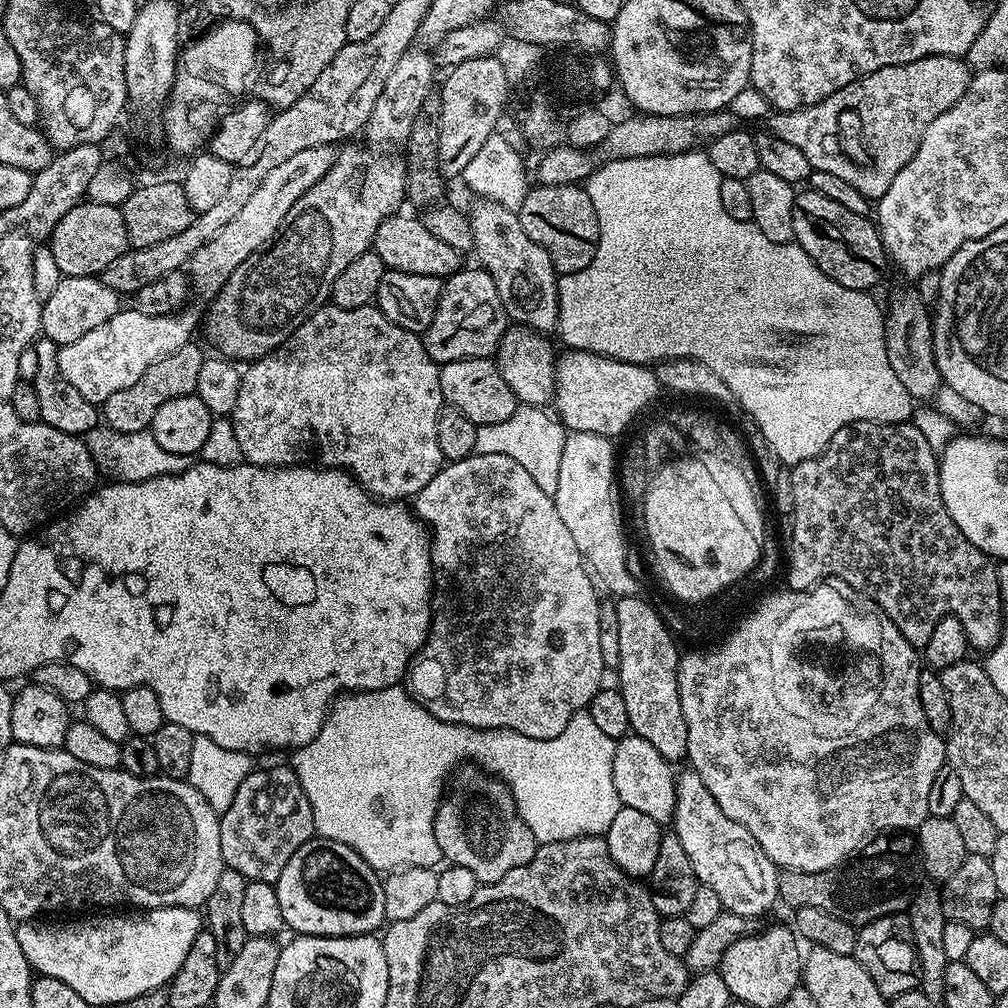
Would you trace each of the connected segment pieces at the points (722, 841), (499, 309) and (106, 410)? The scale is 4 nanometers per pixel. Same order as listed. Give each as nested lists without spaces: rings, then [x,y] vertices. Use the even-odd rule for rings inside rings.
[[[685,770],[677,775],[676,809],[670,824],[676,827],[674,835],[686,849],[697,881],[722,898],[724,911],[755,918],[778,904],[781,869],[768,857],[766,850],[758,846],[758,838],[754,838],[746,826],[722,814],[722,806],[714,802],[714,794],[706,790],[706,782],[702,782],[698,773]]]
[[[464,266],[461,267],[459,272],[452,273],[443,281],[438,306],[434,310],[434,322],[430,322],[430,326],[422,334],[424,349],[428,351],[432,361],[438,365],[455,360],[465,360],[466,358],[491,357],[504,336],[505,327],[506,317],[502,306],[502,298],[498,298],[494,278],[490,278],[490,274],[485,268]]]
[[[189,342],[186,346],[178,346],[174,354],[166,354],[134,386],[126,386],[126,390],[118,390],[106,398],[102,406],[102,420],[105,425],[119,432],[142,432],[152,427],[152,419],[158,406],[162,402],[170,402],[170,398],[182,398],[193,395],[198,384],[198,374],[201,372],[206,352],[196,345],[196,342]]]

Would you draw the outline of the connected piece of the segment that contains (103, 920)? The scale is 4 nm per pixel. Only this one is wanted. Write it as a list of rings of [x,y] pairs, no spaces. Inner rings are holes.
[[[150,908],[136,914],[125,924],[122,917],[108,915],[112,914],[92,914],[89,920],[72,918],[69,924],[47,924],[44,918],[17,923],[18,946],[22,946],[22,954],[26,954],[33,973],[66,982],[66,986],[86,998],[90,1006],[111,1006],[114,1002],[126,1002],[130,998],[138,998],[138,994],[167,986],[174,974],[178,974],[178,966],[182,966],[190,946],[194,946],[194,938],[202,930],[201,913],[194,908]]]

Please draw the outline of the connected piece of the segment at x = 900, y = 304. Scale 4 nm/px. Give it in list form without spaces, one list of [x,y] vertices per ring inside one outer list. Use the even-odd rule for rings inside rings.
[[[910,286],[900,292],[886,308],[884,321],[884,337],[886,338],[886,354],[890,358],[890,366],[898,382],[906,386],[913,401],[928,402],[935,397],[941,386],[940,371],[934,358],[934,342],[932,341],[932,317],[929,305],[924,304],[917,289]]]

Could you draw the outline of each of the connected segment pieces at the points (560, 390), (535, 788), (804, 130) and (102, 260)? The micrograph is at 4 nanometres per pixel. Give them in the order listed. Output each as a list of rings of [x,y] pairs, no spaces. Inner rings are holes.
[[[575,350],[565,351],[556,361],[554,412],[569,433],[589,431],[590,434],[616,438],[619,432],[627,430],[628,423],[661,392],[655,371],[642,364]]]
[[[403,687],[369,692],[346,692],[336,697],[324,719],[322,730],[309,744],[291,753],[290,767],[310,798],[315,835],[322,840],[342,842],[381,874],[398,868],[436,868],[441,863],[440,847],[434,838],[436,811],[445,795],[444,779],[457,766],[471,761],[475,767],[495,774],[512,791],[516,812],[530,826],[537,845],[573,840],[579,836],[604,836],[621,802],[614,790],[616,741],[601,730],[588,711],[574,714],[570,726],[558,738],[526,738],[505,728],[467,728],[442,722],[421,706]]]
[[[927,56],[898,66],[882,66],[882,70],[871,72],[842,86],[842,90],[822,98],[822,102],[789,112],[773,111],[767,117],[766,128],[782,138],[782,142],[790,142],[790,146],[795,146],[810,161],[814,172],[826,170],[826,174],[834,174],[837,178],[850,182],[850,186],[859,190],[867,200],[879,202],[886,190],[890,190],[890,182],[894,182],[898,170],[902,170],[902,166],[906,166],[906,162],[914,158],[922,142],[922,134],[926,134],[926,126],[930,126],[930,122],[934,122],[938,114],[950,110],[954,102],[958,102],[958,98],[966,94],[973,75],[973,69],[959,56]],[[843,112],[853,112],[856,115],[869,146],[876,148],[876,161],[873,164],[855,164],[852,160],[840,160],[840,140],[836,137],[836,127],[840,124],[840,115]]]
[[[75,204],[62,218],[62,222],[54,226],[50,247],[61,276],[99,276],[107,270],[110,262],[114,262],[114,258],[130,247],[124,213],[115,204]]]

